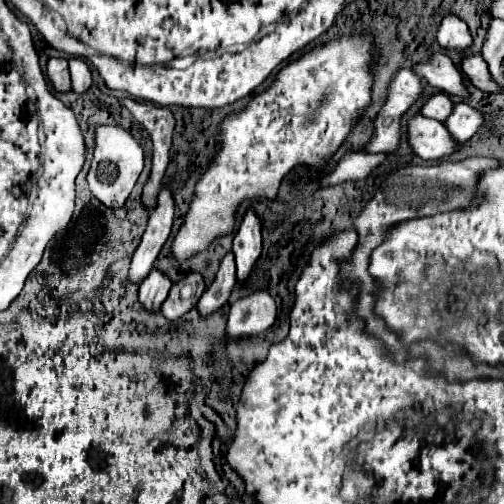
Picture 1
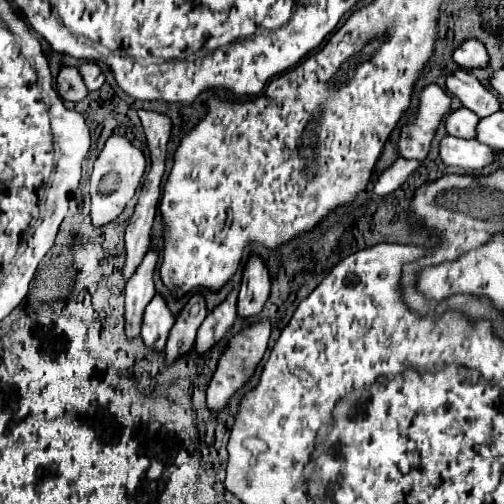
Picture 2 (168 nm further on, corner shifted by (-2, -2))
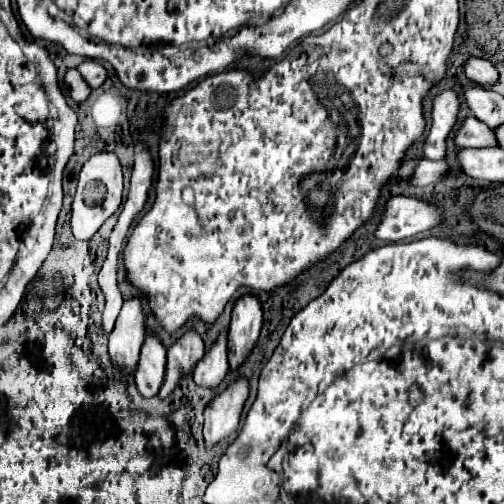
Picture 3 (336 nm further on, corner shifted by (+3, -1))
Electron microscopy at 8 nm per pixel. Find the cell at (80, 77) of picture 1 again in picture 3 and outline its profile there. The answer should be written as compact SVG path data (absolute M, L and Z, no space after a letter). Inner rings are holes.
M84 60L80 66L78 66L78 72L82 74L82 78L88 82L90 88L98 88L104 84L106 80L106 68L96 62L96 60Z

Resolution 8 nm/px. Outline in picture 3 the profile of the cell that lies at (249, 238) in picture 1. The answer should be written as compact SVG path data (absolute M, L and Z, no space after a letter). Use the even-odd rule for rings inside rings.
M242 296L232 310L228 328L228 362L230 370L238 370L258 342L262 328L262 308L258 298Z

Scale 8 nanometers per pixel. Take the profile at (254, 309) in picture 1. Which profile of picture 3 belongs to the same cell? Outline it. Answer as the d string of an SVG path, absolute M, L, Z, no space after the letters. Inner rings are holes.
M236 380L232 386L222 390L204 410L204 442L206 448L214 448L222 438L236 432L240 422L242 406L248 398L248 382Z

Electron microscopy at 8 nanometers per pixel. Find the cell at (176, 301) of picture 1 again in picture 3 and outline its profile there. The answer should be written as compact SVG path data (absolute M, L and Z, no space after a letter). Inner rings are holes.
M188 332L184 334L170 350L168 350L168 364L166 364L166 376L164 376L164 384L160 390L160 398L166 400L174 388L178 386L178 382L190 374L194 370L194 366L202 360L204 356L204 342L198 334Z

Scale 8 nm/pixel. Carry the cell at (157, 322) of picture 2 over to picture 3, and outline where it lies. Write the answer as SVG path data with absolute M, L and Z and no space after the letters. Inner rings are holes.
M148 336L140 352L138 370L134 374L138 392L144 398L152 398L158 394L164 382L164 370L166 370L166 350L156 336Z

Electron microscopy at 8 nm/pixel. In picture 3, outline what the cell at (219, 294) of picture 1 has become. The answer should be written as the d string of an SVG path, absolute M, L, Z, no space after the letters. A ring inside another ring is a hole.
M222 332L212 350L208 350L202 362L198 362L192 378L198 386L216 390L224 382L226 372L228 372L228 344L226 344L226 332Z

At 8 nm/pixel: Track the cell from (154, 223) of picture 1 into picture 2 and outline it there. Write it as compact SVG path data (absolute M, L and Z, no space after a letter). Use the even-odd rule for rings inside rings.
M149 247L143 261L135 269L135 273L129 277L125 285L125 331L127 337L137 337L141 331L141 319L147 303L155 295L153 285L153 271L157 265L157 249Z

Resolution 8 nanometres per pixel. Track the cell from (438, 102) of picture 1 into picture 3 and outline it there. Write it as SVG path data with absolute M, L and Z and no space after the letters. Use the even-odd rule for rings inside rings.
M474 116L466 118L466 122L462 124L462 128L456 136L456 144L460 148L492 148L492 146L498 146L494 130L488 128L484 122L480 122Z

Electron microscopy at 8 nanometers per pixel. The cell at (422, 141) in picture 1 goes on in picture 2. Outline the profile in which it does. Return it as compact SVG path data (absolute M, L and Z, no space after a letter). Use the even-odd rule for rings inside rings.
M445 135L439 143L439 157L447 167L461 167L475 173L493 163L493 149L475 139Z

